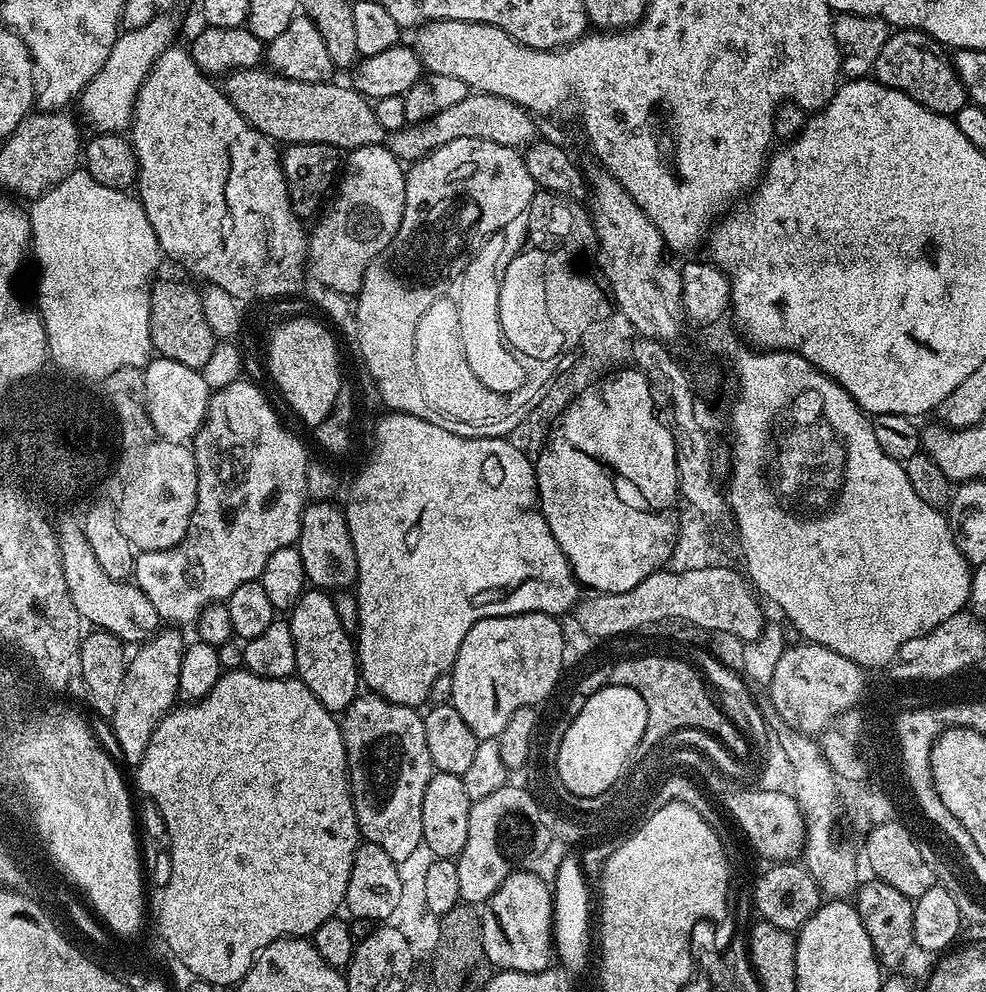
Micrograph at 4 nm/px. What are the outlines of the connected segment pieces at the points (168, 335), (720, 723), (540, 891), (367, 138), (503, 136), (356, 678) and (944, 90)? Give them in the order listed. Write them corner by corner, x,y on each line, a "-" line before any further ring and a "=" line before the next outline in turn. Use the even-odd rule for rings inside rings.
153,279
150,290
150,338
156,356
165,356
174,362
182,362
182,366
190,366
203,370
207,359
216,349
218,337
210,330
210,322
206,322
206,314
202,314
200,292
180,280
=
669,660
626,663
621,666
616,680
630,690
638,690
638,694
642,694
642,702
646,702
646,730
640,741
656,743
674,731
696,729
711,735
731,755
739,758
749,755
746,738
742,738
742,734
738,734
738,726
726,718
704,677
692,664
685,667
=
529,870
512,872
482,906
482,946
493,969
502,972
544,972
554,960
553,889
=
260,66
235,69
225,77
225,80
226,82
222,86
231,104
251,125
274,142
285,145
333,145
338,150
348,152
366,145
385,143
386,133
382,124
378,122
375,107
367,97
349,85
342,86
333,81
322,83
298,82
=
470,92
457,105
424,119
420,123
405,125
399,131
389,135
388,147
402,162
415,162
428,156
434,149
438,149
448,142
458,138
482,138
484,141
497,142
498,145
520,148
533,142
537,137
535,119
531,113
498,95
485,92
=
305,590
290,610
290,623
294,634
295,675
307,686
310,694
326,706
328,712
343,713
350,702
356,700
362,681
353,637
338,619
332,596
324,590
=
896,30
889,35
886,46
882,46
878,53
878,62
874,69
874,79
880,84
890,86
894,90
902,90
910,98
917,100
922,106
934,110
943,116
955,117
958,110
962,110
965,104
969,103
968,91
964,89
964,84
958,78
951,59
943,51
934,47
933,41
922,32
915,30

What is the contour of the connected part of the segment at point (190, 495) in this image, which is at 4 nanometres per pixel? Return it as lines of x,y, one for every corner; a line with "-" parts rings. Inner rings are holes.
155,439
151,443
151,452
139,462
136,473
128,480
120,500
116,504
118,526
122,526
122,534
126,542
130,542
137,553
153,552
173,548
186,534
190,526
190,518
194,514
194,506
198,498
198,470
194,462
194,454
187,443
179,444
169,440

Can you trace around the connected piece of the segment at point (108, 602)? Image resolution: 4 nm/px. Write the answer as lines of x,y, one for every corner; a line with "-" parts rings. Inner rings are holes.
74,517
61,519
58,524
58,539
66,586
70,598
74,598
74,606
78,606
81,621
89,625
92,623
93,629
114,634
128,646
139,645
151,638
162,624
158,610
154,610
150,598
146,598
146,594
142,594
135,583
110,578
110,574
106,574
106,570
98,566
98,558
94,558
90,542
84,544
86,534
81,521

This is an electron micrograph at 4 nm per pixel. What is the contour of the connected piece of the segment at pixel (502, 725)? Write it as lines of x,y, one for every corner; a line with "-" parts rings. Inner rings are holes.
523,612
517,616
495,616
494,618
480,620
474,626
470,626
466,638
462,638
462,646
458,646
458,658
452,663
450,673
452,678
452,699
450,702
454,706
454,710
458,710
458,714
462,714
466,726
470,726
470,730
474,730
477,740
497,739
502,734
502,730
506,730
506,722
510,722
510,714
514,714
514,710
522,710
532,705
540,706
543,700
555,690
556,683
560,680
560,671
564,668
566,647
564,645
563,628
553,624
554,619
554,616
547,616
541,612
-
512,666
518,666
518,674
512,675

